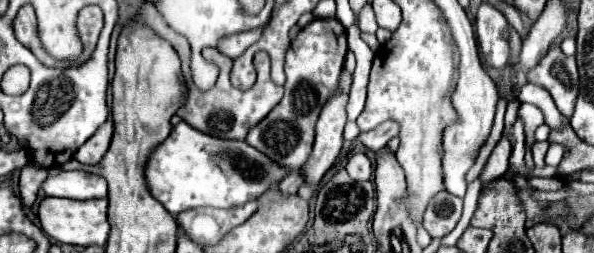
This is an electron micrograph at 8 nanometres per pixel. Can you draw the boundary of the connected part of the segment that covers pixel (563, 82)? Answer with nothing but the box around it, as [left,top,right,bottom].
[526,46,578,118]

